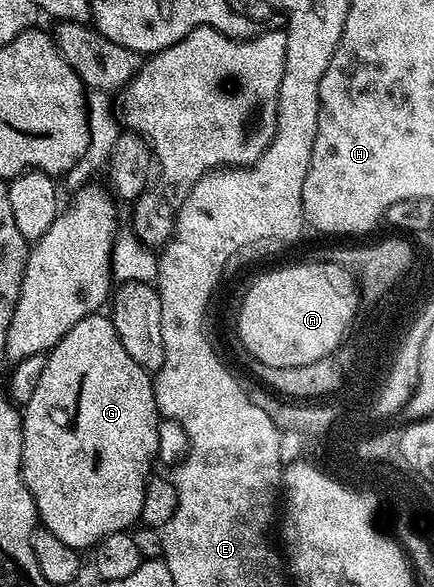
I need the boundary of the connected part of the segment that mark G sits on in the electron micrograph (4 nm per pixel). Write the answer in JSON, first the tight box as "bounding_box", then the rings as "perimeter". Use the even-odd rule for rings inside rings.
{"bounding_box":[20,314,161,550],"perimeter":[[[97,314],[82,318],[75,326],[65,334],[60,341],[47,353],[45,370],[38,381],[28,404],[22,408],[22,458],[20,467],[24,473],[24,484],[30,490],[30,494],[36,503],[36,514],[39,523],[56,538],[62,538],[68,546],[77,550],[95,549],[96,545],[110,534],[129,531],[139,521],[142,510],[142,498],[153,475],[153,462],[157,459],[159,450],[159,424],[161,422],[160,409],[156,406],[156,390],[153,377],[150,372],[134,362],[130,354],[126,354],[126,346],[118,338],[111,319],[107,315]]]}

